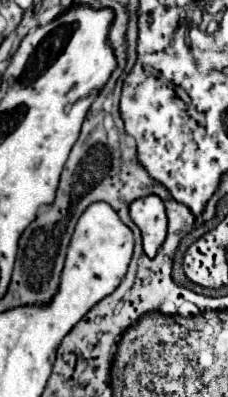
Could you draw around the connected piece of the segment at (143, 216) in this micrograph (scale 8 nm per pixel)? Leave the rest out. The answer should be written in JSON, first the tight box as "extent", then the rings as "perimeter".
{"extent":[130,194,168,258],"perimeter":[[[154,194],[138,198],[130,204],[130,216],[142,232],[144,252],[148,254],[148,258],[154,258],[166,238],[166,228],[168,228],[164,202]]]}

